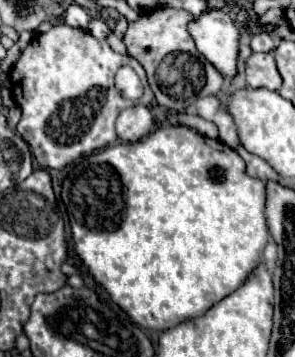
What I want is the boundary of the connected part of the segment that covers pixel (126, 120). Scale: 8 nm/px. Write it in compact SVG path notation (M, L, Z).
M136 105L136 107L124 109L118 115L118 121L116 121L118 137L122 141L128 141L128 143L134 143L134 141L142 139L144 135L148 135L152 131L152 127L154 127L152 113L144 105Z

